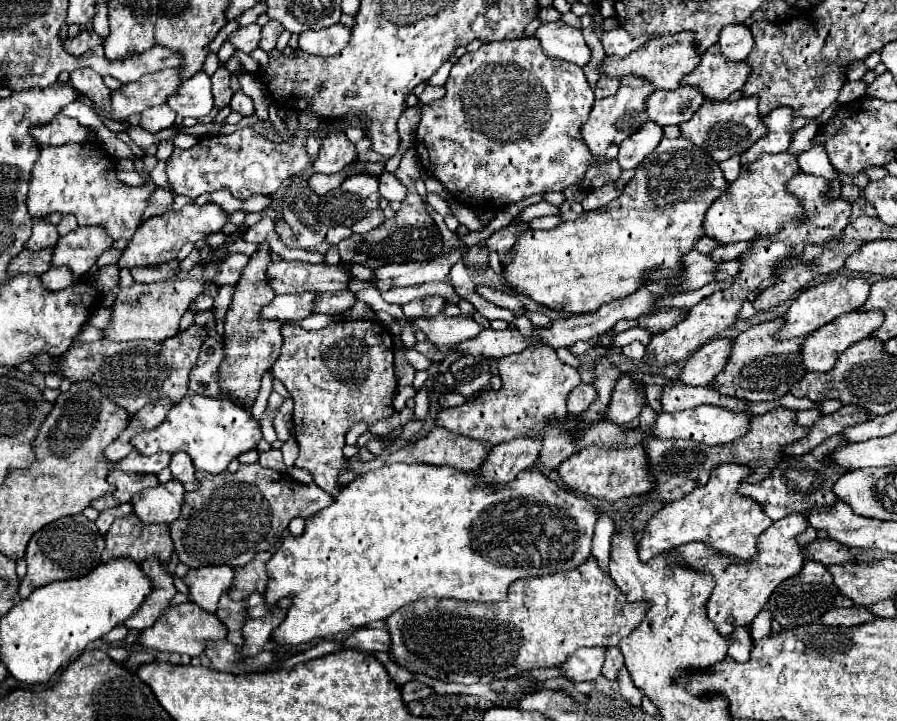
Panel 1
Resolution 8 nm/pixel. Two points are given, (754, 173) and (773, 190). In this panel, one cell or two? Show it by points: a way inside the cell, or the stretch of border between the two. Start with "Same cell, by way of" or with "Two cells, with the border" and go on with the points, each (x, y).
Same cell, by way of (770, 191)

